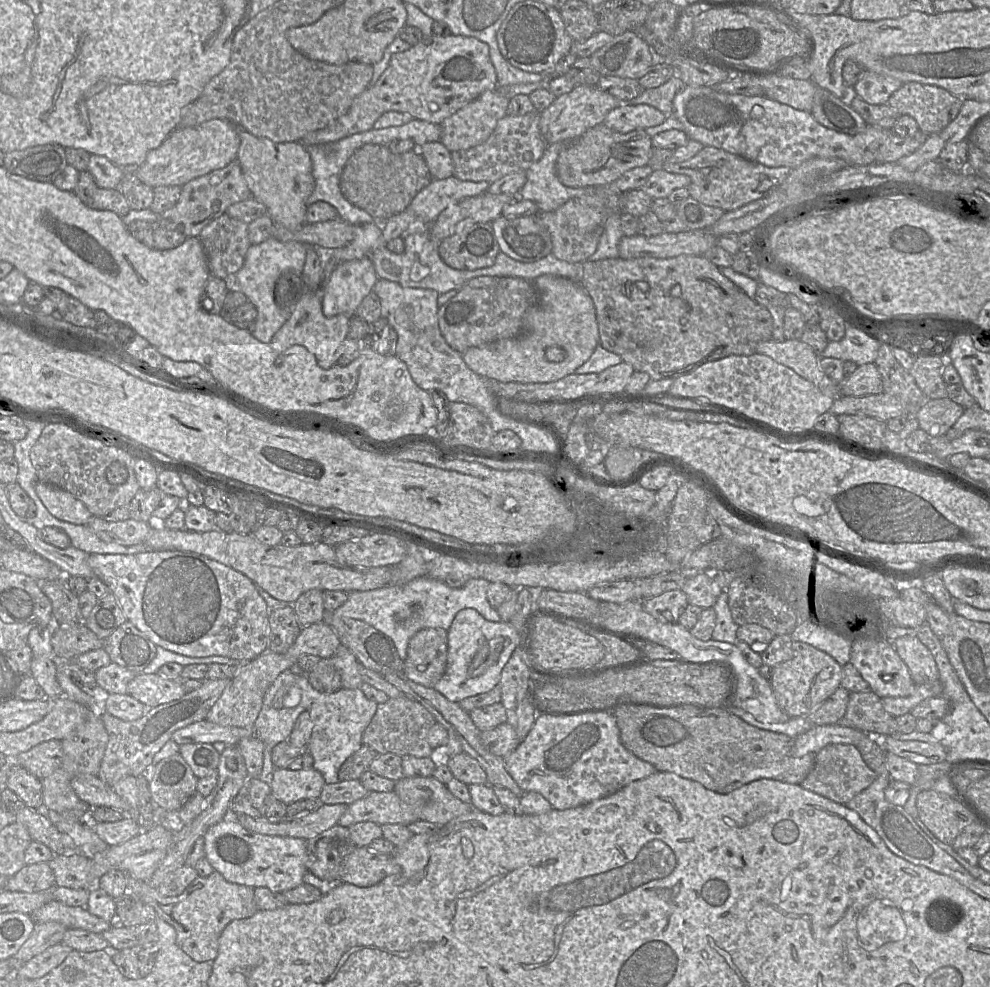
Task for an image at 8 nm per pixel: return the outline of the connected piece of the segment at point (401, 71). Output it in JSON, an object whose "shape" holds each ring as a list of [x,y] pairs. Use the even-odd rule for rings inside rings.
{"shape":[[[453,34],[423,36],[422,41],[410,49],[393,54],[378,81],[364,90],[344,115],[327,127],[308,133],[300,142],[305,147],[325,144],[370,130],[376,120],[389,111],[408,113],[415,119],[441,124],[484,91],[497,87],[496,72],[485,42]]]}

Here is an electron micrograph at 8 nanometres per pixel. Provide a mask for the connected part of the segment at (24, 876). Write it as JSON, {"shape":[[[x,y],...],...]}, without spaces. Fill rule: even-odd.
{"shape":[[[48,862],[25,865],[15,875],[8,878],[7,891],[35,893],[50,891],[55,885],[55,877]]]}

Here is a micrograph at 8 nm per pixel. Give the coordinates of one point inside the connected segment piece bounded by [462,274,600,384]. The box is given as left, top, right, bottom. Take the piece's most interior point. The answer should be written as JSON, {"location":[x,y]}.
{"location":[565,317]}

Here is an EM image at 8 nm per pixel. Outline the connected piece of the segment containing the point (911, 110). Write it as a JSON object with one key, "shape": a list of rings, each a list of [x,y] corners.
{"shape":[[[907,82],[890,96],[887,104],[900,115],[914,118],[920,131],[931,135],[956,118],[963,101],[941,87]]]}

